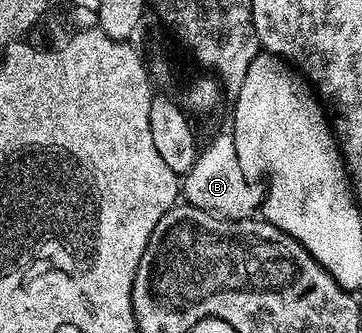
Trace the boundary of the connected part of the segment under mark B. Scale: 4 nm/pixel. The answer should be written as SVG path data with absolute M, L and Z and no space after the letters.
M234 135L219 136L207 149L198 153L198 160L190 173L181 180L181 196L192 208L207 212L225 220L247 222L257 212L257 200L251 197L247 175L241 170L241 158L237 158Z

